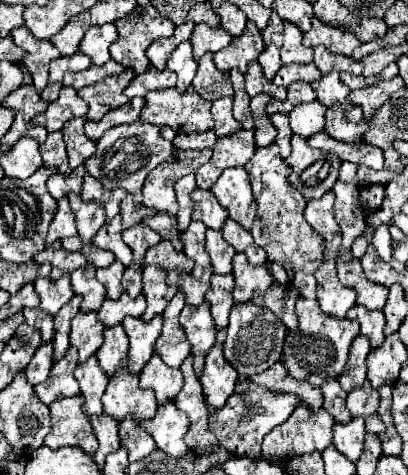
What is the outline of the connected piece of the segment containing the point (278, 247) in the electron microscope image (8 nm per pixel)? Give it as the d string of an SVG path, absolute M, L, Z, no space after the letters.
M272 143L266 149L258 147L254 157L244 165L244 169L250 175L252 193L254 193L254 199L258 203L256 221L250 229L256 245L264 247L268 257L286 269L288 279L296 287L300 297L316 299L314 271L318 269L320 259L322 259L322 247L320 247L322 237L316 235L314 229L304 219L306 199L296 187L292 187L292 183L288 179L290 167L280 159L278 145Z

